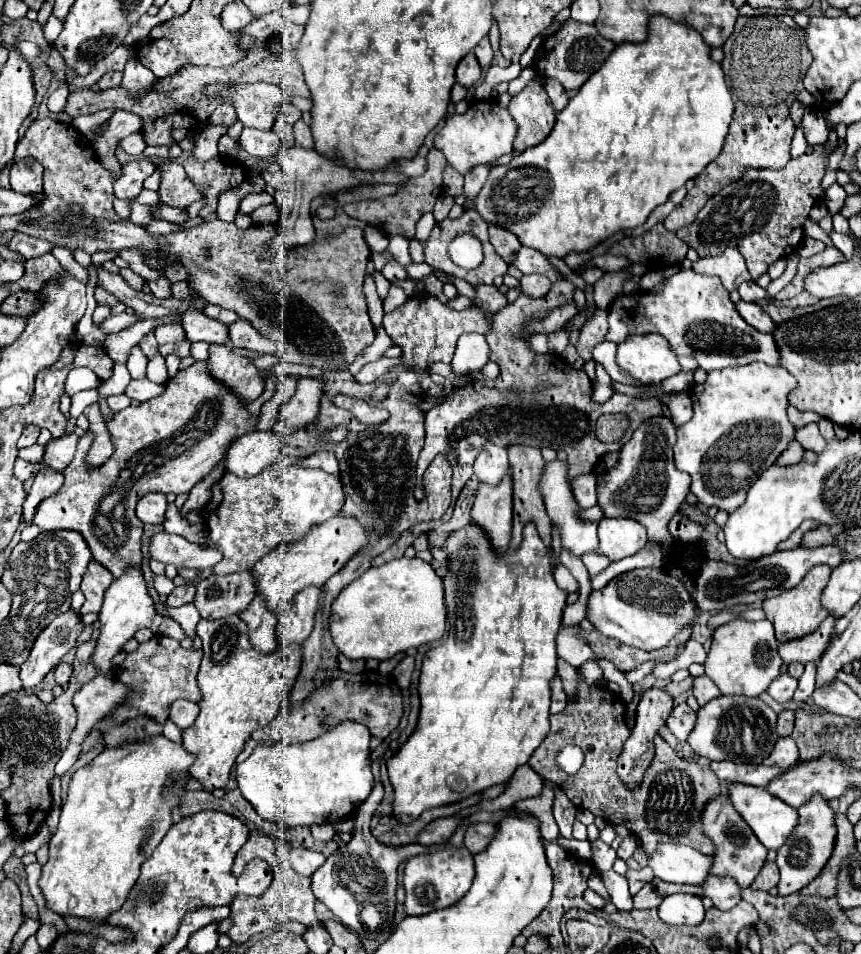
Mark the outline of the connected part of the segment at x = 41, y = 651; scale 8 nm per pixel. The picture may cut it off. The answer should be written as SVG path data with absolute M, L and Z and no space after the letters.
M67 610L59 614L39 636L31 648L29 658L21 664L23 686L39 686L43 678L59 664L63 654L75 648L77 636L83 632L81 614Z

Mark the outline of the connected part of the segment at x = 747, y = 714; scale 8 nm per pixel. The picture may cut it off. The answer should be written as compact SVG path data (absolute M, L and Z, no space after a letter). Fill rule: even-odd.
M719 696L707 702L697 712L697 724L689 734L689 746L709 760L733 760L743 764L761 764L773 750L777 742L775 732L777 714L763 704L759 698L747 696ZM759 726L759 732L757 732ZM759 734L759 740L757 740Z

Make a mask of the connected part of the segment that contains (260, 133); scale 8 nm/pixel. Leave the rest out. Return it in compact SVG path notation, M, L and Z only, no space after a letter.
M245 128L239 144L243 146L245 152L249 152L255 158L275 158L277 152L281 150L281 140L277 140L275 132L267 130L255 130L255 128Z

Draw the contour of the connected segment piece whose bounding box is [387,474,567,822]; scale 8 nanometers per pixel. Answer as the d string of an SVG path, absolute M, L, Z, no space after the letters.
M511 474L497 486L479 484L471 510L473 520L469 520L465 528L447 536L445 552L449 560L443 582L449 636L441 646L431 648L423 658L419 678L419 724L401 750L387 762L389 780L395 786L393 814L397 820L411 822L427 808L459 802L489 786L509 782L513 772L527 764L535 748L549 732L551 680L557 674L555 636L561 628L567 592L557 586L551 570L551 552L537 536L537 528L533 528L533 524L523 528L521 546L513 552L505 552L511 540L511 502Z

